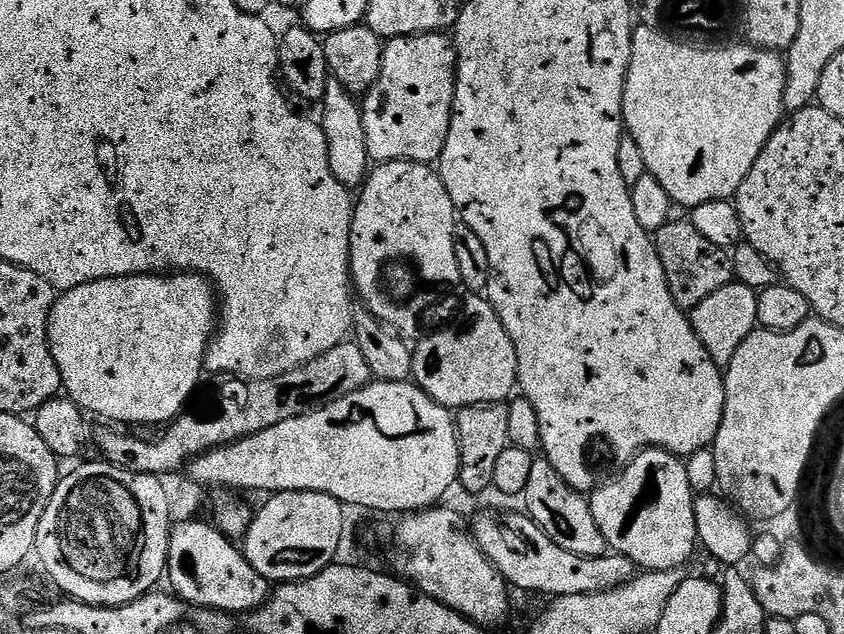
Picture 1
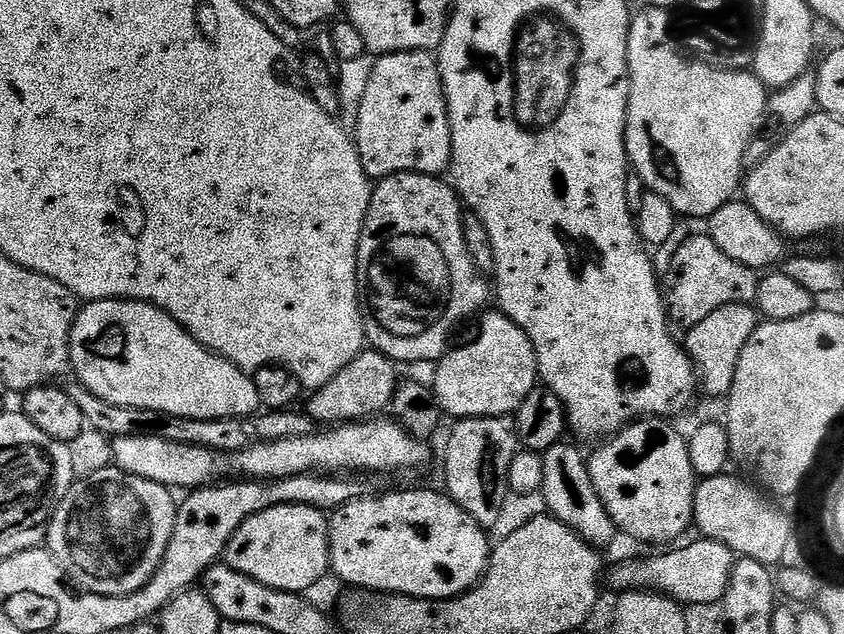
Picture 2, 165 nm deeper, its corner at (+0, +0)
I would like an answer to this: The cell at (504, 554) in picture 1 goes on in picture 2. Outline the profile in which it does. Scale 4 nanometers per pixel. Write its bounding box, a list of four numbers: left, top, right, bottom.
[606,538,734,606]

